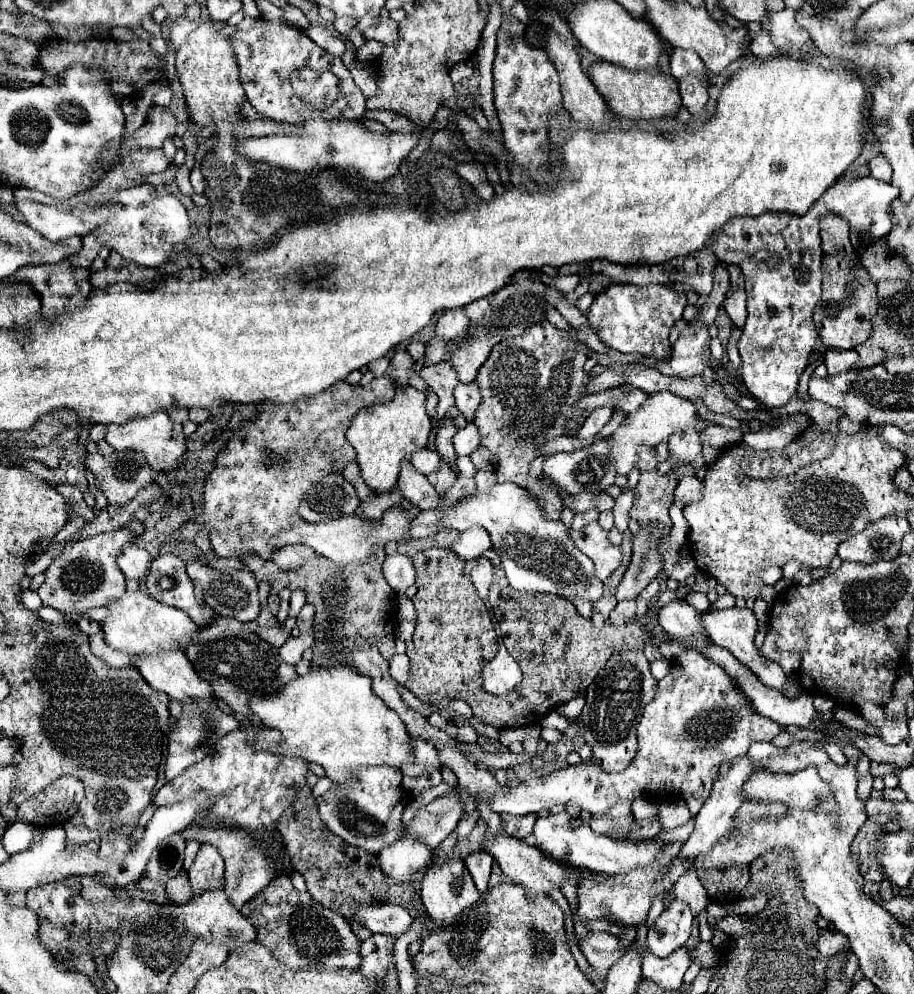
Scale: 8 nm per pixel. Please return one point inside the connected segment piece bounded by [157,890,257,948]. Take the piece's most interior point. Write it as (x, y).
(211, 917)

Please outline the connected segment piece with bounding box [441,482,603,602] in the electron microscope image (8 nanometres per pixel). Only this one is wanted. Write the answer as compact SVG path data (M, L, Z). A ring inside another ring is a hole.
M513 482L495 484L489 492L473 496L443 510L443 528L469 530L483 526L491 534L493 548L499 552L509 584L519 592L551 592L563 598L595 602L603 596L603 582L597 580L593 562L577 550L569 528L561 520L547 520L539 502Z

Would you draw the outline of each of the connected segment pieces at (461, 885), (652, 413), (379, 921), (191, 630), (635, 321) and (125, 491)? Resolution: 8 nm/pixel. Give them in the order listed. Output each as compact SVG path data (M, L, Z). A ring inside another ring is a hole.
M447 858L447 860L437 860L425 872L425 878L421 884L421 900L423 900L425 910L431 920L435 920L437 924L449 926L449 924L453 924L457 914L461 914L465 908L473 906L479 900L479 890L475 888L475 882L473 882L469 870L465 868L465 864L457 858L453 858L453 860Z
M669 392L651 394L647 398L647 402L637 412L627 414L627 420L611 436L613 438L613 450L609 452L609 460L617 468L617 474L627 476L631 472L633 464L635 464L635 458L637 458L637 452L639 452L641 446L657 446L663 440L667 440L673 432L699 430L699 428L705 428L705 426L709 426L709 422L705 424L705 420L699 418L697 408L695 408L693 402L689 402L685 398L679 398L675 394L669 394Z
M377 904L377 906L361 908L353 916L353 922L359 922L361 926L367 926L371 932L401 936L409 930L409 926L413 924L413 918L403 906Z
M141 590L125 592L123 598L109 602L107 608L111 610L111 616L101 624L101 628L103 638L111 648L129 654L151 654L165 650L185 650L189 644L197 644L199 640L199 626L189 620L185 612L157 602Z
M609 284L607 292L599 292L587 312L591 328L599 332L599 340L619 352L637 352L653 358L669 358L671 344L669 332L681 318L687 306L685 294L675 292L663 284L635 286L635 284Z
M125 450L125 452L113 452L111 456L103 456L103 454L87 454L85 458L85 466L95 474L97 478L97 488L107 496L109 504L127 504L129 500L135 498L137 490L141 490L143 486L147 486L149 482L153 482L153 468L145 462L145 456L141 452L135 450Z

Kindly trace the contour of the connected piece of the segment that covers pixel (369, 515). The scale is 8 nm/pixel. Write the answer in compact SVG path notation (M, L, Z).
M393 490L387 494L377 494L377 496L363 500L361 506L357 508L357 514L363 516L365 520L379 520L387 508L397 506L401 500L403 500L403 496L399 490Z

